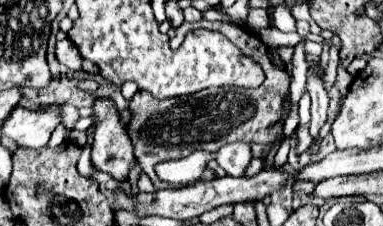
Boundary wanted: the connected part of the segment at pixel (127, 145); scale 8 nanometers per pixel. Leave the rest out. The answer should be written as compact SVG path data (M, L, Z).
M95 98L93 100L93 146L91 146L91 160L101 172L109 172L115 180L125 180L129 168L135 162L133 144L129 138L127 128L121 122L121 114L111 98Z

